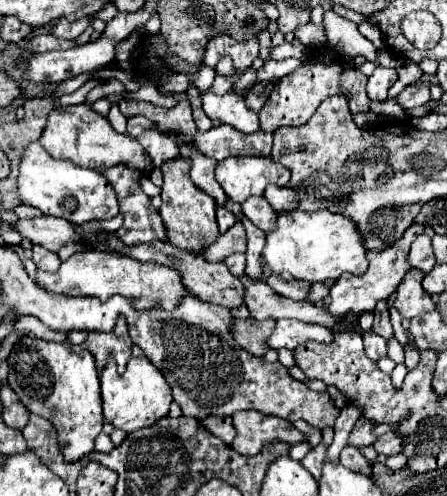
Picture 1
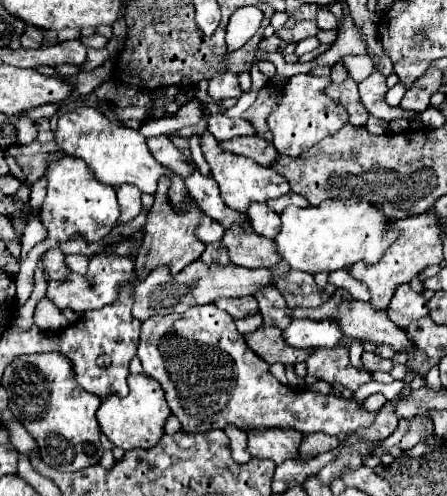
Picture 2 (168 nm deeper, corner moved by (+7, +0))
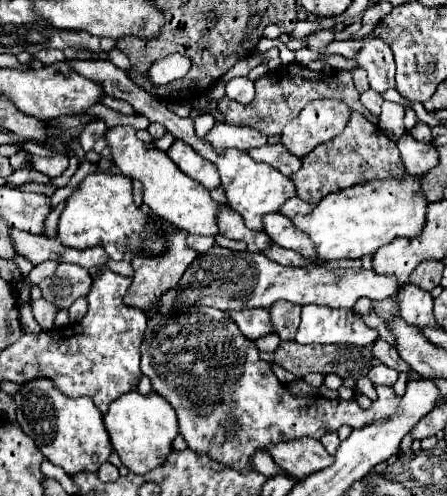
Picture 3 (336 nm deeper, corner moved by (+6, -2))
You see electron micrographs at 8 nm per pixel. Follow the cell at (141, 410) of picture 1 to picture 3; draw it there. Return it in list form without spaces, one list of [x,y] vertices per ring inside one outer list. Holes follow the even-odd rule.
[[[128,392],[120,396],[110,404],[104,422],[122,464],[134,474],[146,474],[148,470],[162,466],[172,450],[174,438],[178,436],[178,420],[174,408],[154,392],[152,396],[142,396],[140,392]]]

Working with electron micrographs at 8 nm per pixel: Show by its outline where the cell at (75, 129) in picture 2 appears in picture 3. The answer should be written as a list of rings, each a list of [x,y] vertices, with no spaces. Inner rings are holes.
[[[116,126],[106,132],[106,140],[112,148],[112,158],[116,162],[116,168],[122,170],[132,180],[140,180],[144,186],[144,204],[158,216],[162,216],[166,222],[174,224],[176,228],[200,234],[200,236],[218,236],[218,204],[210,198],[210,192],[200,184],[188,178],[178,166],[168,158],[166,152],[154,148],[148,150],[144,142],[136,138],[136,130],[132,126]]]

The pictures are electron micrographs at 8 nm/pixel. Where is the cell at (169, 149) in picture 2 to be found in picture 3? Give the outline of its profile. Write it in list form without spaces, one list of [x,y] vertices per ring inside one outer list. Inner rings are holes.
[[[174,142],[174,146],[168,150],[168,156],[176,162],[176,166],[196,182],[200,182],[204,188],[214,190],[220,186],[218,170],[212,162],[206,162],[192,146],[186,146],[186,142]]]

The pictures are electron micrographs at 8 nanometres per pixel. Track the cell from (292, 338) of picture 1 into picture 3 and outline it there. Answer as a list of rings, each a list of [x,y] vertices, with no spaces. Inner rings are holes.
[[[304,306],[302,308],[302,322],[296,334],[298,344],[360,344],[368,346],[378,340],[378,330],[368,328],[360,314],[352,312],[350,308],[326,308],[326,306]]]

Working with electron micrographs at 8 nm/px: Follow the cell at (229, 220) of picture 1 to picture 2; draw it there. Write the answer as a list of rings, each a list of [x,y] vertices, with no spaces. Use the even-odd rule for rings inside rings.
[[[203,216],[197,228],[197,238],[203,240],[205,244],[211,244],[211,242],[219,242],[223,238],[223,232],[225,232],[223,224],[217,224],[217,220],[209,220],[209,216]]]

